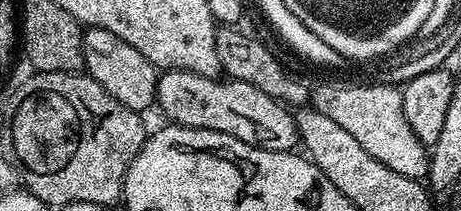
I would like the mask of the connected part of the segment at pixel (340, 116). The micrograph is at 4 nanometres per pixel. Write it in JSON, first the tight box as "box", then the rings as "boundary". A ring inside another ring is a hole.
{"box":[312,82,430,180],"boundary":[[[371,82],[371,87],[333,87],[326,83],[323,87],[314,87],[312,106],[315,111],[332,117],[340,129],[344,129],[376,161],[388,165],[396,173],[409,179],[421,180],[430,170],[428,149],[412,133],[408,117],[404,117],[402,92],[396,87],[385,87]]]}

